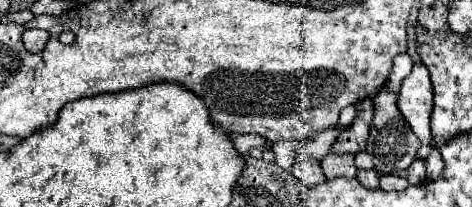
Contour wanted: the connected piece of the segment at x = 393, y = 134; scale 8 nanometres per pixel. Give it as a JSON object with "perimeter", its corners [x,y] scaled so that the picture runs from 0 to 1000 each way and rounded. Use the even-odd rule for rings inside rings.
{"perimeter":[[[809,420],[809,440],[801,440],[801,459],[792,459],[788,488],[792,488],[792,585],[784,614],[775,729],[792,758],[792,816],[801,836],[822,836],[831,816],[860,816],[881,768],[881,729],[890,720],[890,671],[877,652],[877,633],[843,536],[835,449]]]}

